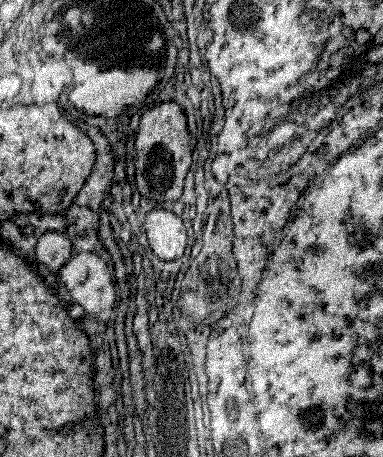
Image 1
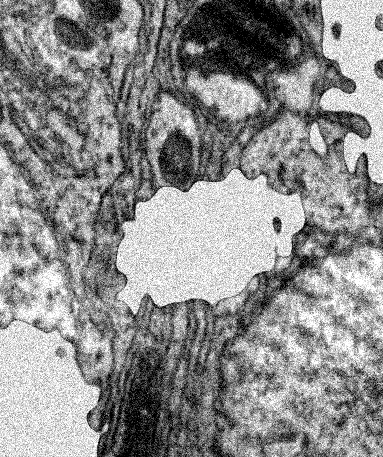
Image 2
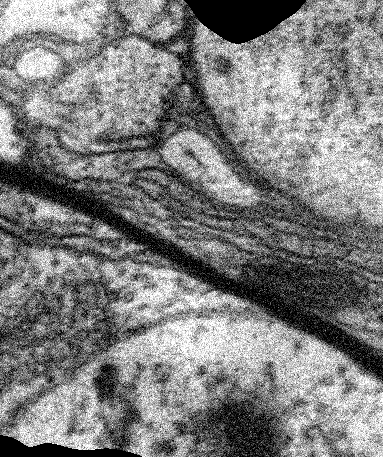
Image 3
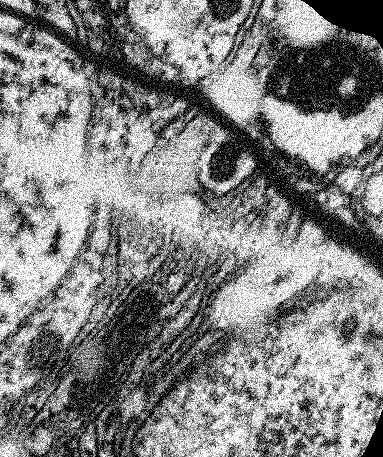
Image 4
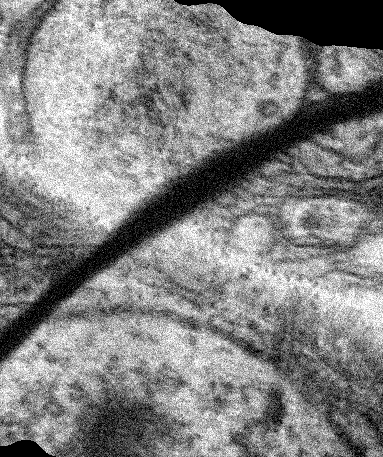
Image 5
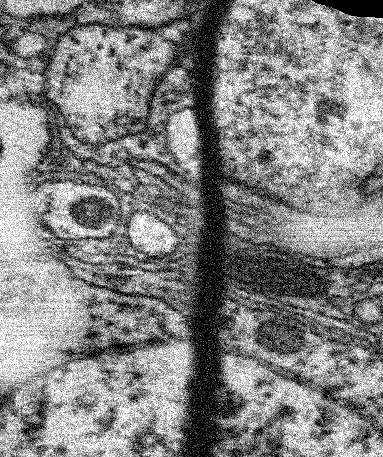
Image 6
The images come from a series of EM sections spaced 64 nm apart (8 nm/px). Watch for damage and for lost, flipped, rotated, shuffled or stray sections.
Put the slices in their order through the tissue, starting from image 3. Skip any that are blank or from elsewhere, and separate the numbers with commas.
3, 5, 4, 6, 1, 2

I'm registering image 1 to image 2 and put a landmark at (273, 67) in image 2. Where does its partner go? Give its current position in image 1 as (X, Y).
(72, 58)

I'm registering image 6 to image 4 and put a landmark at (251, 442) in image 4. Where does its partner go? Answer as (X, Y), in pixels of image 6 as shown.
(299, 107)

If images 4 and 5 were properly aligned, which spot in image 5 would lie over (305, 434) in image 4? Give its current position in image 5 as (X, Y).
(156, 71)

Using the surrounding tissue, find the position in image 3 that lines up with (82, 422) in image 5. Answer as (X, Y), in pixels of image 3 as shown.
(285, 439)

